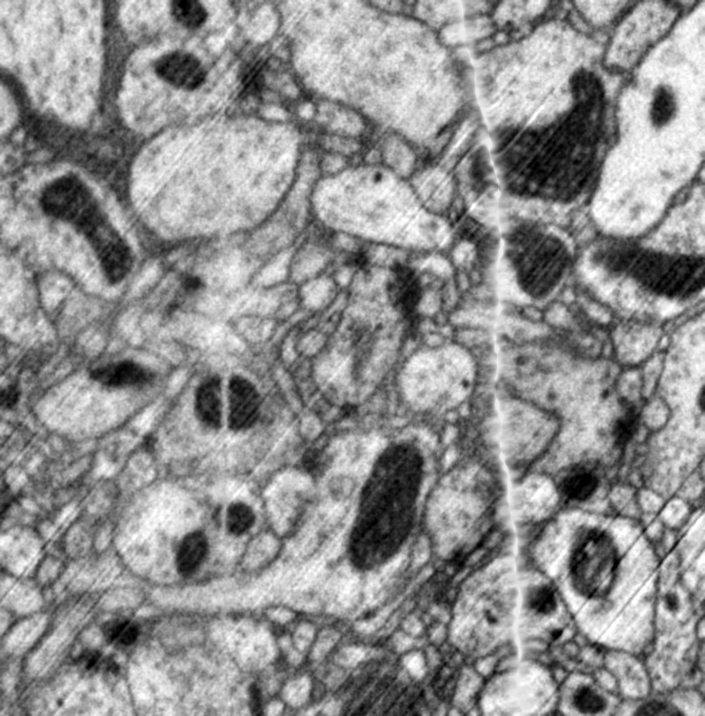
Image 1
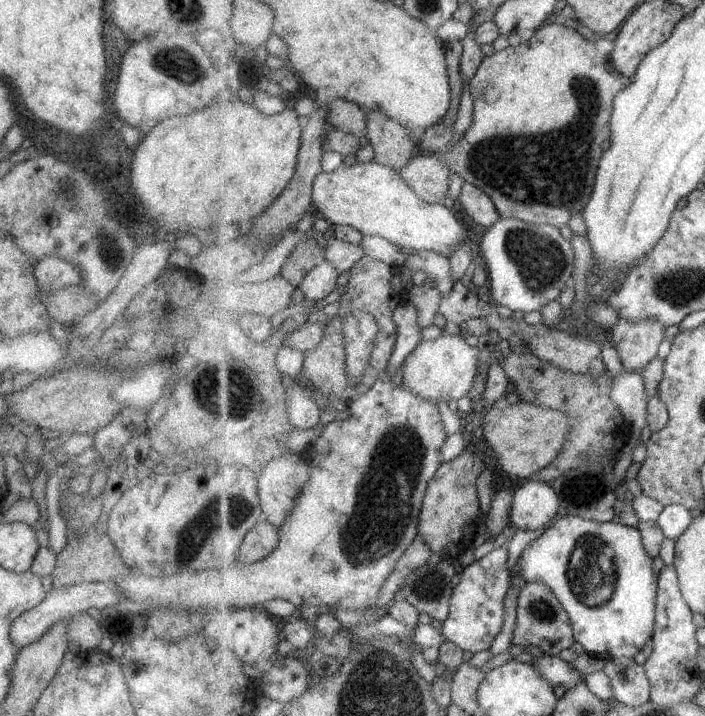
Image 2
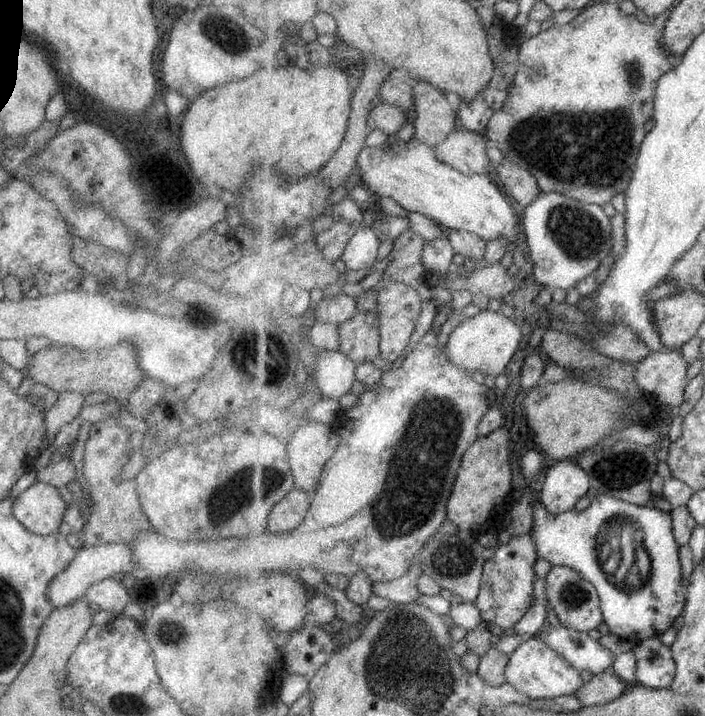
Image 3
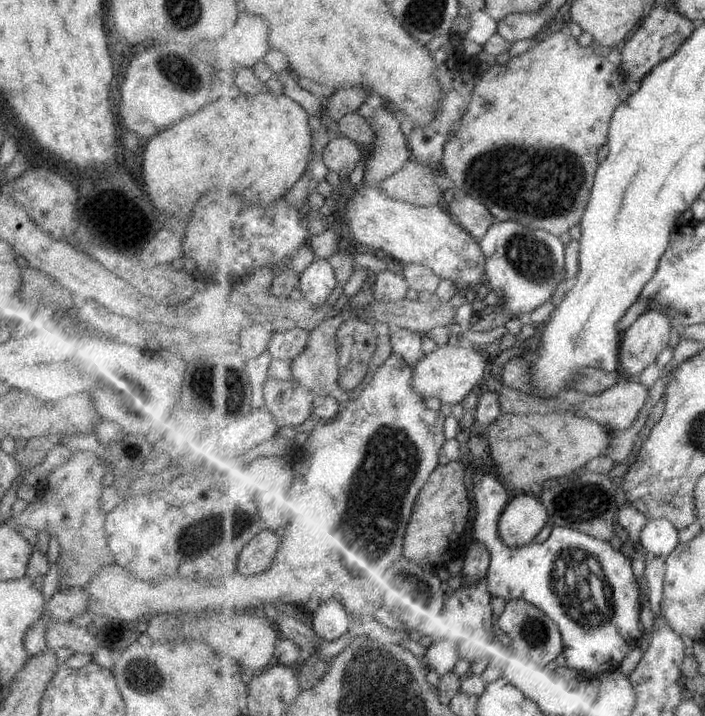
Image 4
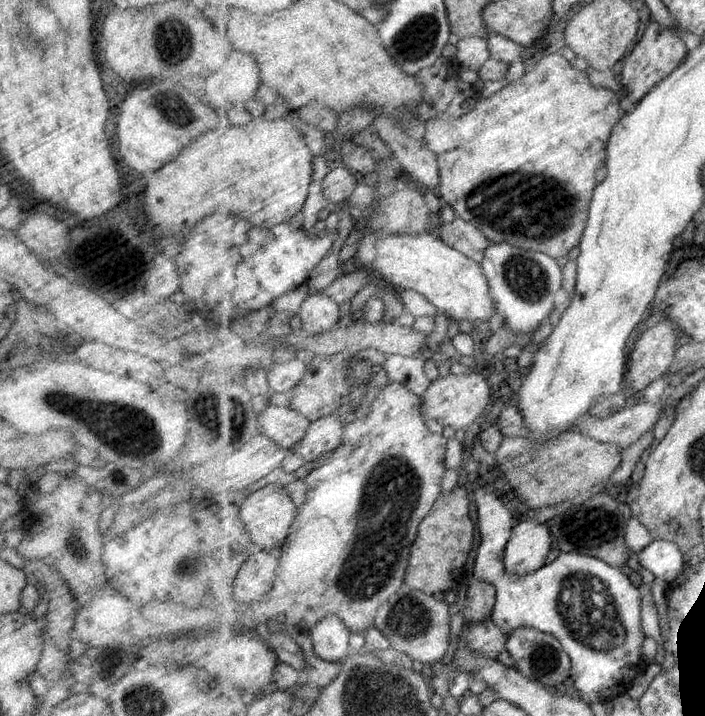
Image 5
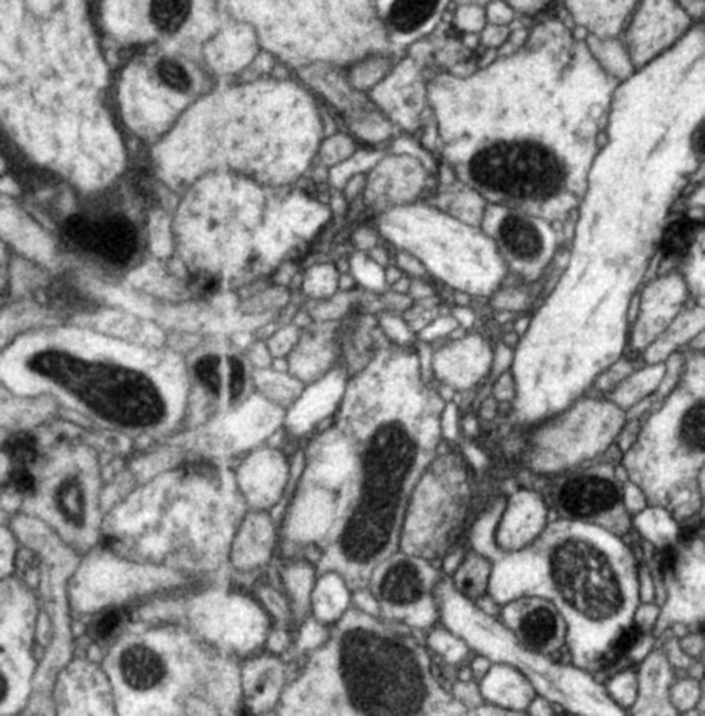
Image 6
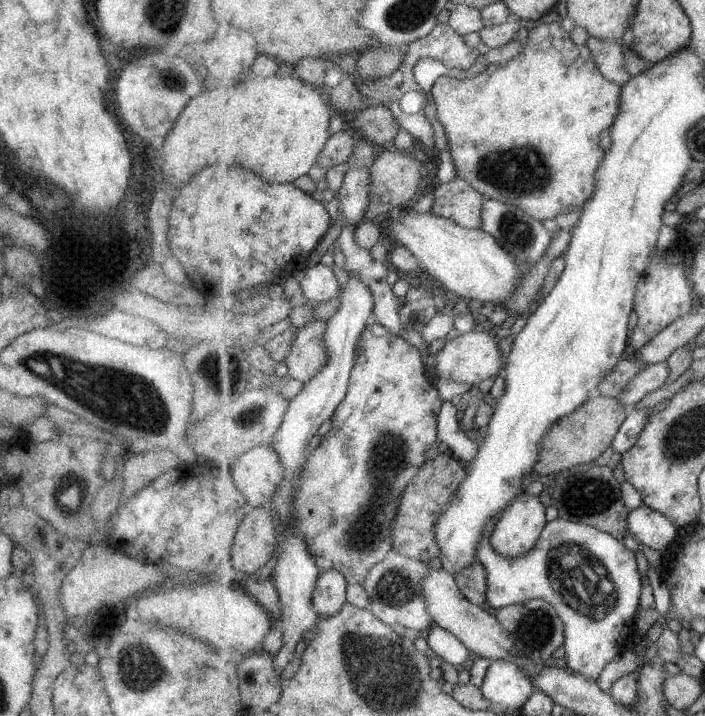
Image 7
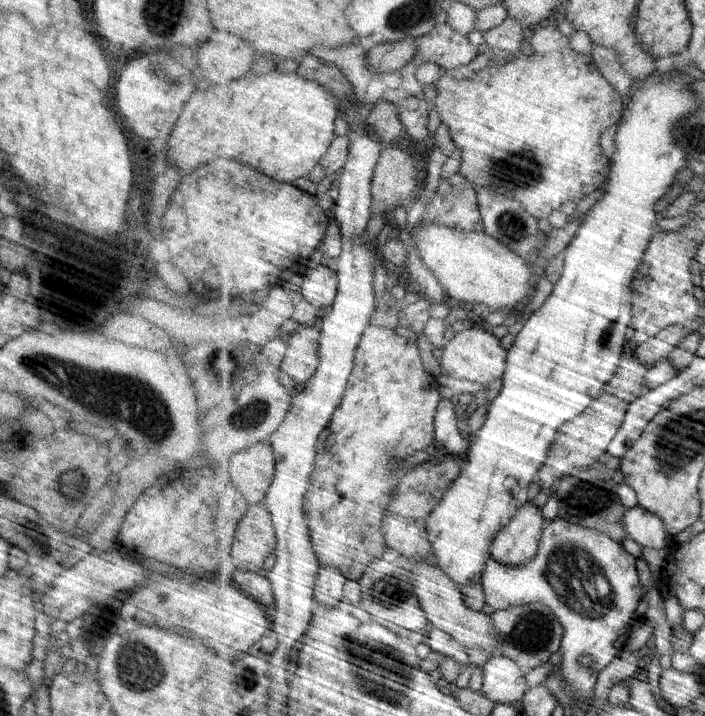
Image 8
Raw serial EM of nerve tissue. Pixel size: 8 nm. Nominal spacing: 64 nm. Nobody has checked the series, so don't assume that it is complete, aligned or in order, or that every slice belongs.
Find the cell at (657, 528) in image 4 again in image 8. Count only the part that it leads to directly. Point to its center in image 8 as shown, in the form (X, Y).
(646, 529)

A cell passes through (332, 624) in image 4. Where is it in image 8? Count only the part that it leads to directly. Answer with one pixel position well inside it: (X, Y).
(329, 593)

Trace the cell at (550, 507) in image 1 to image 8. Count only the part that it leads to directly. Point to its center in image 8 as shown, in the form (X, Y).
(519, 541)

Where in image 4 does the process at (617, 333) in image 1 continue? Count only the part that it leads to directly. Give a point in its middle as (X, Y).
(649, 337)

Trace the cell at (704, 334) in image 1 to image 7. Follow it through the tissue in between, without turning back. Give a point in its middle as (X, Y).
(666, 466)

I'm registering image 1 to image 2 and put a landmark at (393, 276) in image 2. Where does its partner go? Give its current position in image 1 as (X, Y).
(394, 282)

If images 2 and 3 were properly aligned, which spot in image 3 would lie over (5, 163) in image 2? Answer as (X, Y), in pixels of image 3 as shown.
(51, 125)

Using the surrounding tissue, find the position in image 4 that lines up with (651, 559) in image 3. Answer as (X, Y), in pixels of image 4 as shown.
(611, 590)

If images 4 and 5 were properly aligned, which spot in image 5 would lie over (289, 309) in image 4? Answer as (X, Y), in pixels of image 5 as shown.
(291, 340)

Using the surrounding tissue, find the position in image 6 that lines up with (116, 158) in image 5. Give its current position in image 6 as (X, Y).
(116, 121)

